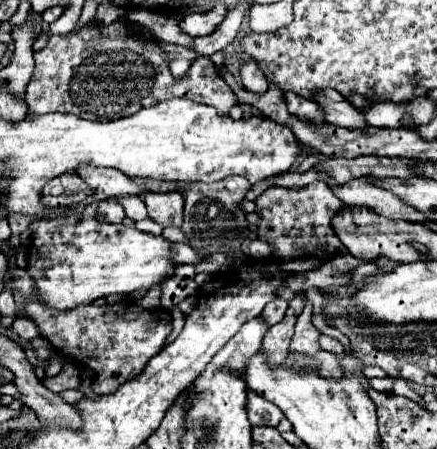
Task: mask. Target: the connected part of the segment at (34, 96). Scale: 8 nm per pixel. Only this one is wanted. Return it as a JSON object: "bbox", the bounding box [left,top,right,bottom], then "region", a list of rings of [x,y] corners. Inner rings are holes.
{"bbox":[26,21,238,121],"region":[[[114,21],[112,25],[92,23],[86,29],[82,29],[80,33],[52,35],[48,39],[46,47],[34,53],[36,67],[34,67],[32,79],[28,83],[26,103],[38,115],[58,111],[58,113],[74,113],[88,121],[122,119],[122,117],[128,117],[128,115],[140,111],[142,107],[152,107],[160,101],[168,101],[174,97],[184,97],[184,99],[190,99],[196,103],[212,105],[224,115],[230,111],[232,105],[238,103],[232,89],[216,73],[216,67],[210,61],[210,57],[200,57],[194,63],[194,71],[186,71],[186,75],[182,79],[174,79],[170,73],[168,61],[164,59],[158,43],[160,41],[154,39],[154,35],[146,27],[134,25],[134,23],[124,23],[124,21]]]}

